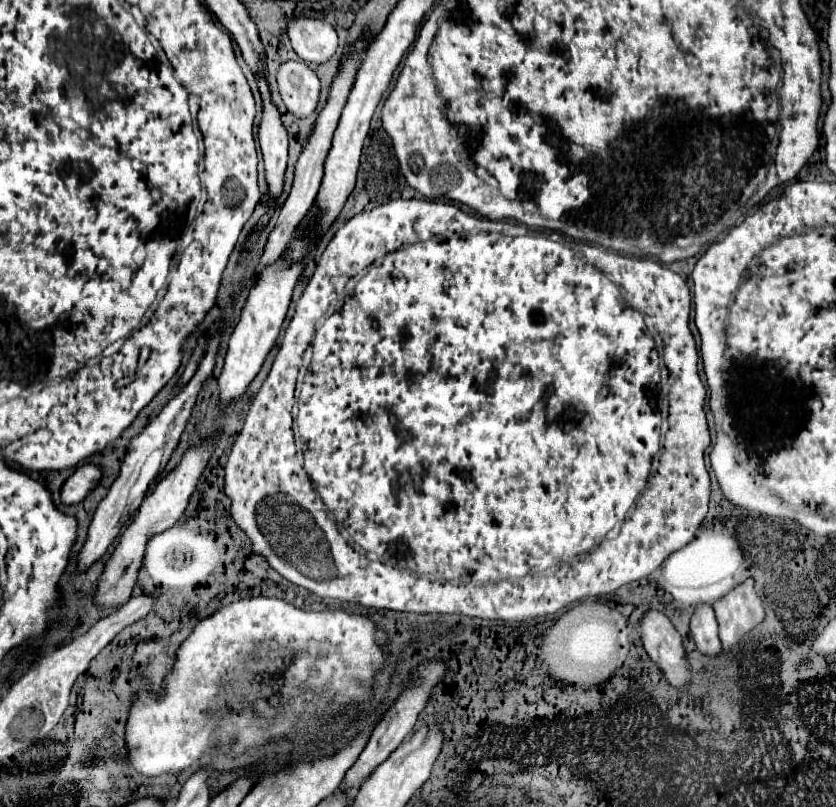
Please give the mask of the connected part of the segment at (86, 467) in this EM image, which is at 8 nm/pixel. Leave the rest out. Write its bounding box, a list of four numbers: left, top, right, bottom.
[60,464,100,506]

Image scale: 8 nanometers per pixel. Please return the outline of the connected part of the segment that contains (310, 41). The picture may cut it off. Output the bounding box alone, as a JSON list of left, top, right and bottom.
[286,18,338,62]

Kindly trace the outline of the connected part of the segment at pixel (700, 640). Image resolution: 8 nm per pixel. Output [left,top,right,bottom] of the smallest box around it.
[690,606,722,658]

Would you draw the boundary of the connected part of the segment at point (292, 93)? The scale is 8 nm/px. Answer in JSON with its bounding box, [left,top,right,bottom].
[276,60,320,118]

